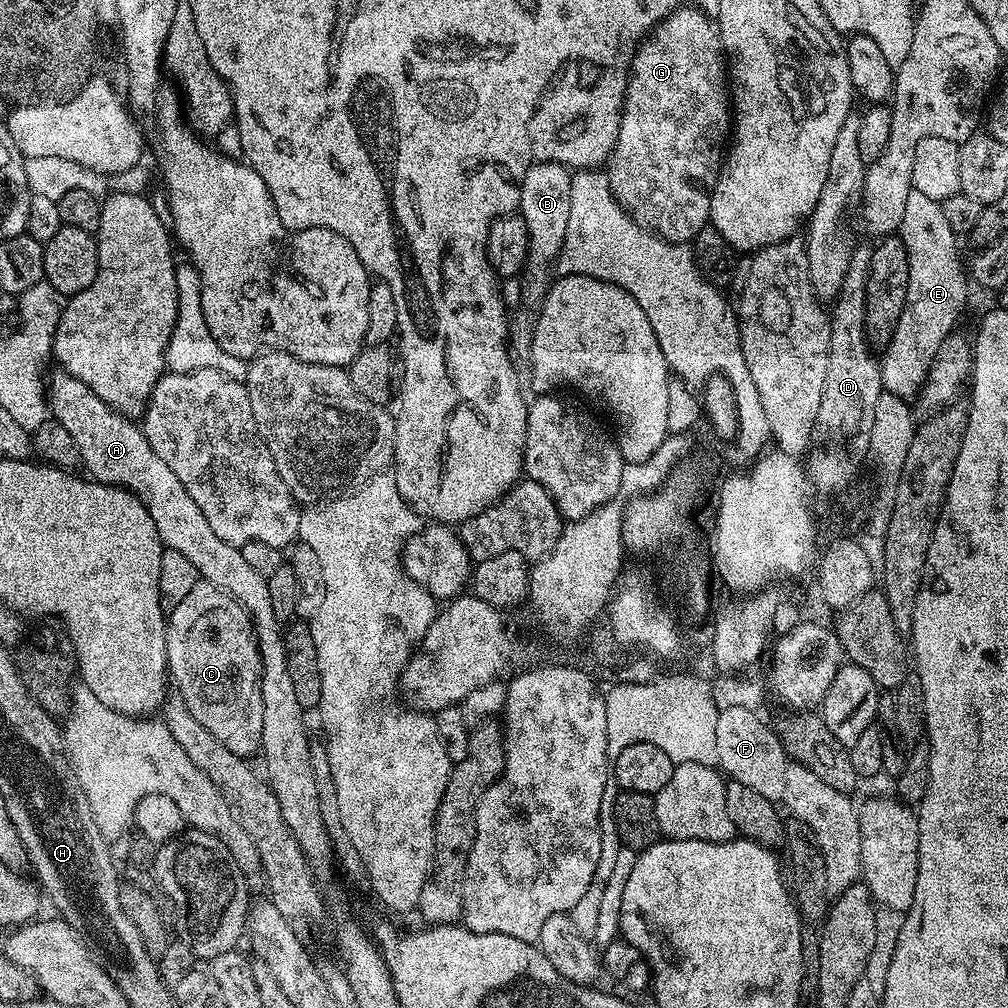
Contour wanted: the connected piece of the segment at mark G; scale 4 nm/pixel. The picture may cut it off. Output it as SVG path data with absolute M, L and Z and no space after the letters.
M685 6L676 8L660 25L641 43L636 50L636 57L632 59L632 70L628 77L628 89L624 95L624 110L620 114L620 129L618 138L611 156L606 161L606 175L612 193L622 205L624 211L636 221L643 224L650 232L655 232L661 240L669 244L688 244L695 240L709 223L710 198L712 187L720 176L720 166L726 155L726 145L730 140L730 77L726 71L726 57L724 48L720 45L720 34L709 13L700 11L699 8Z

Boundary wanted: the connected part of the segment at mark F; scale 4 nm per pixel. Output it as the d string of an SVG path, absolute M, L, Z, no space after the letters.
M742 706L719 709L718 724L715 727L717 765L731 779L737 780L742 786L750 786L754 794L762 794L762 798L780 802L790 761L779 736L760 714L759 711Z

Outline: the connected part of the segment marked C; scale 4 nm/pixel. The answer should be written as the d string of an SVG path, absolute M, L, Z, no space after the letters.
M197 582L194 590L190 590L190 594L186 594L186 598L182 598L182 602L178 602L178 606L174 606L166 616L168 629L166 630L166 662L168 663L168 674L170 684L173 689L180 691L178 696L179 703L186 706L186 710L190 710L190 714L194 714L194 718L198 722L202 722L202 726L206 726L206 730L210 730L210 734L214 734L214 738L218 738L218 742L222 742L222 746L226 746L226 750L234 750L234 754L245 758L252 758L260 752L260 739L262 738L262 690L260 689L260 651L256 645L256 638L252 630L252 619L248 617L248 612L227 592L223 592L218 586L207 582Z

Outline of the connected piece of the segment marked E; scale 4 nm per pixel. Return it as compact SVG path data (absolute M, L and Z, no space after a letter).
M910 190L906 194L906 211L898 229L900 241L906 246L910 262L910 282L906 290L906 306L892 340L883 349L884 358L879 365L883 391L912 402L920 395L927 377L931 359L938 346L957 327L960 315L965 315L969 277L960 265L960 248L956 232L946 222L944 205L926 194Z

